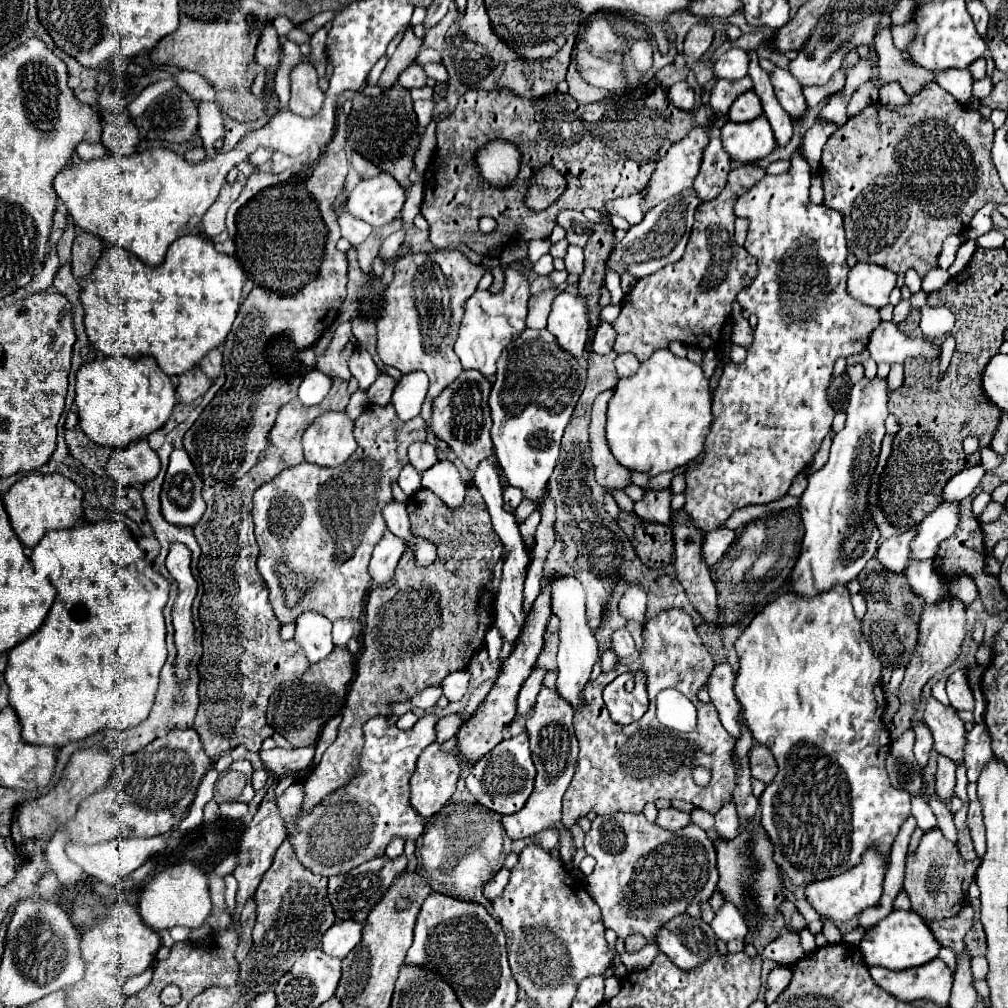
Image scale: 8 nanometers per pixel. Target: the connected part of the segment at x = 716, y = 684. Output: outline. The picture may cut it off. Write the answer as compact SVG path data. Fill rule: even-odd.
M718 662L714 664L714 670L708 676L708 682L704 684L704 688L710 694L710 702L720 712L720 720L724 728L734 738L738 738L740 728L736 722L736 716L740 712L740 702L736 700L736 694L734 694L734 682L736 682L736 672L732 670L732 666L728 662Z

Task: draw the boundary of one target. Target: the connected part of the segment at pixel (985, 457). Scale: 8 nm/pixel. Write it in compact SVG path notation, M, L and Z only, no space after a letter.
M975 445L979 452L982 452L982 458L980 458L980 466L984 466L986 470L992 470L996 468L1000 462L1002 462L1002 456L998 456L994 450L990 450L990 447L980 447Z

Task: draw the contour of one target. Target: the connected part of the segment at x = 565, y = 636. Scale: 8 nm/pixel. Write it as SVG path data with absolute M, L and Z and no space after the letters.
M554 576L552 580L552 592L550 592L550 606L552 614L560 618L560 646L558 646L558 682L556 690L562 698L566 698L574 708L580 708L580 694L590 680L592 666L598 658L598 640L594 638L594 632L588 628L586 620L586 592L582 584L572 576Z

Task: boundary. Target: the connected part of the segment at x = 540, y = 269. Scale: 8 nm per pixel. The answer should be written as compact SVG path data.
M544 254L538 262L530 262L528 258L522 258L518 264L520 264L520 268L524 268L524 270L528 270L528 272L534 272L534 274L538 274L538 276L548 276L552 270L554 270L554 266L552 266L552 256L550 254Z

